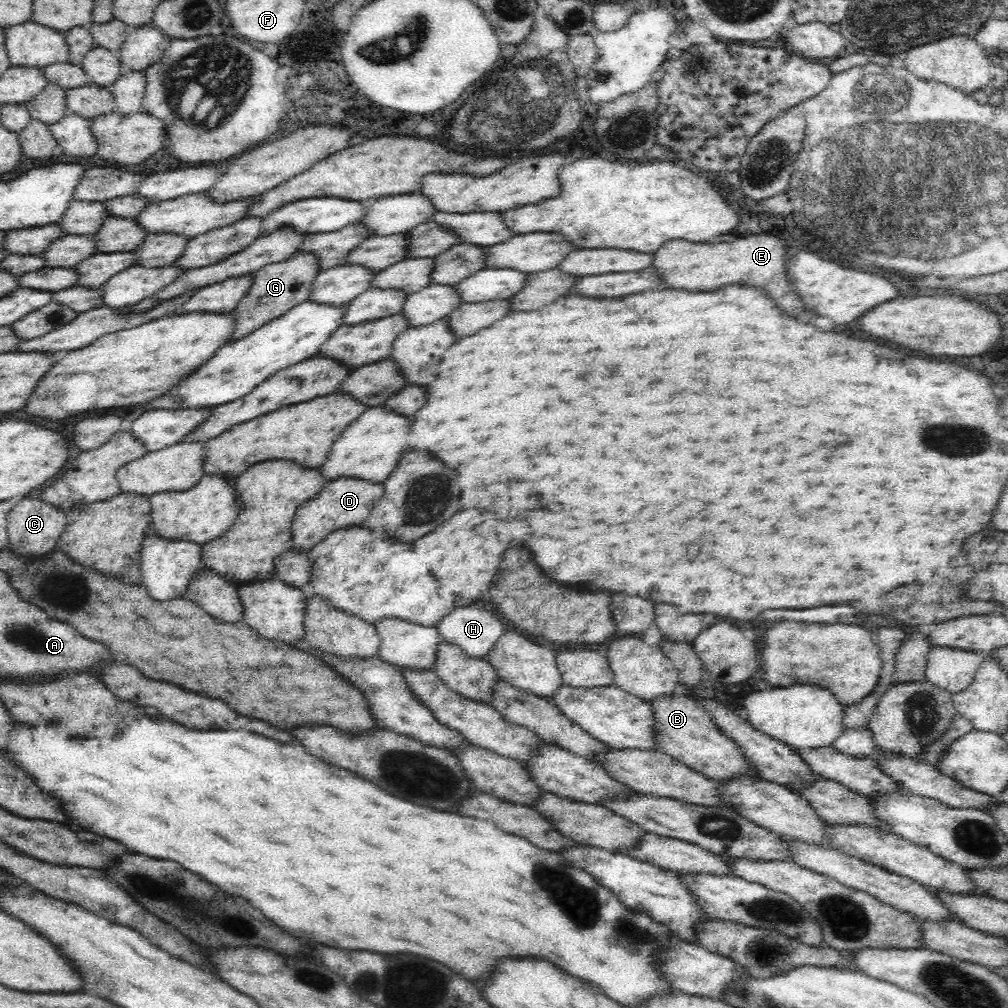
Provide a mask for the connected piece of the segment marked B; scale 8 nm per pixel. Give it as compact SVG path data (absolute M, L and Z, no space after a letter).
M670 695L667 697L654 697L649 703L652 718L654 718L653 730L656 732L652 736L654 750L668 754L680 764L689 766L692 770L703 774L706 778L710 778L713 781L730 780L734 776L744 776L744 774L759 778L758 774L750 769L744 753L740 753L739 747L718 731L718 728L712 723L712 717L708 715L708 711L702 709L698 701L685 695Z

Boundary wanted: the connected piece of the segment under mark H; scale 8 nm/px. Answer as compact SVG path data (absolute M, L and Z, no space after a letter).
M475 603L454 608L436 627L444 640L474 658L485 658L505 631L494 612Z

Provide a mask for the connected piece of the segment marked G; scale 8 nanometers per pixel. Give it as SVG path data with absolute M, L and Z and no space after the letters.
M298 252L284 262L269 264L257 270L248 294L233 310L235 329L231 334L231 340L235 341L248 336L272 319L286 314L293 306L308 301L314 279L321 272L318 259L309 252Z

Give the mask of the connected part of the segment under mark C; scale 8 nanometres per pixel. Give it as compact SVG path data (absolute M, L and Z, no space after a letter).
M41 498L22 499L10 509L7 516L7 533L9 534L9 546L16 555L34 557L48 555L57 548L57 542L68 524L66 511L44 502Z

